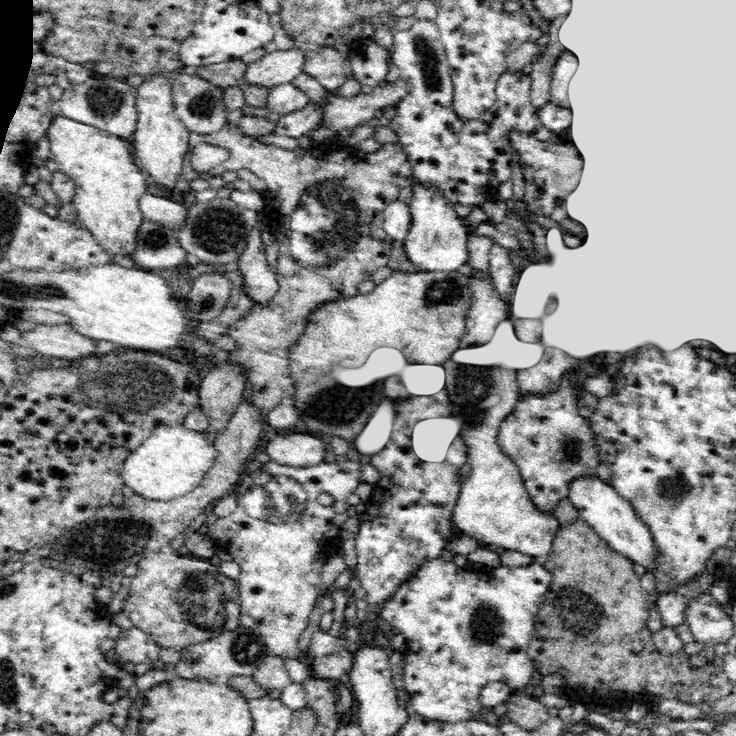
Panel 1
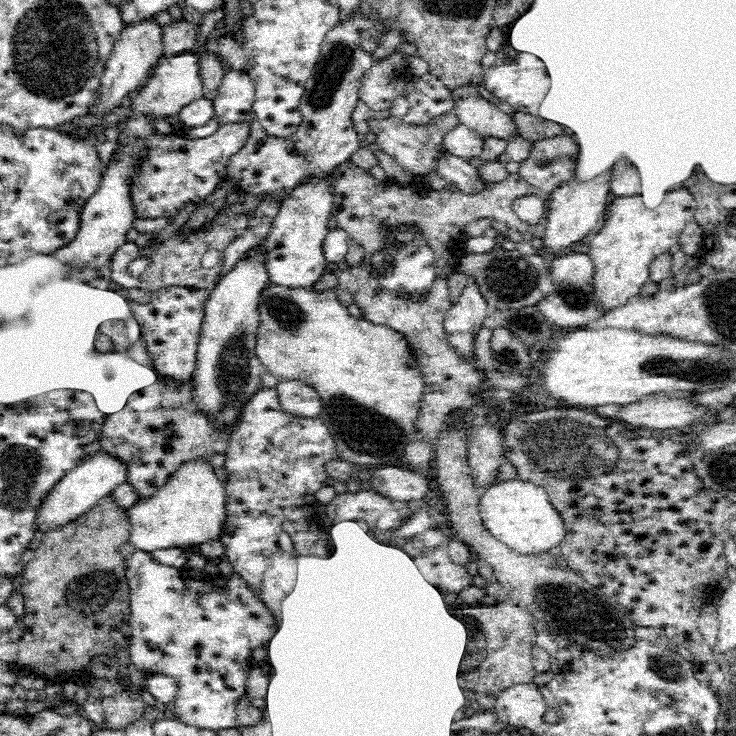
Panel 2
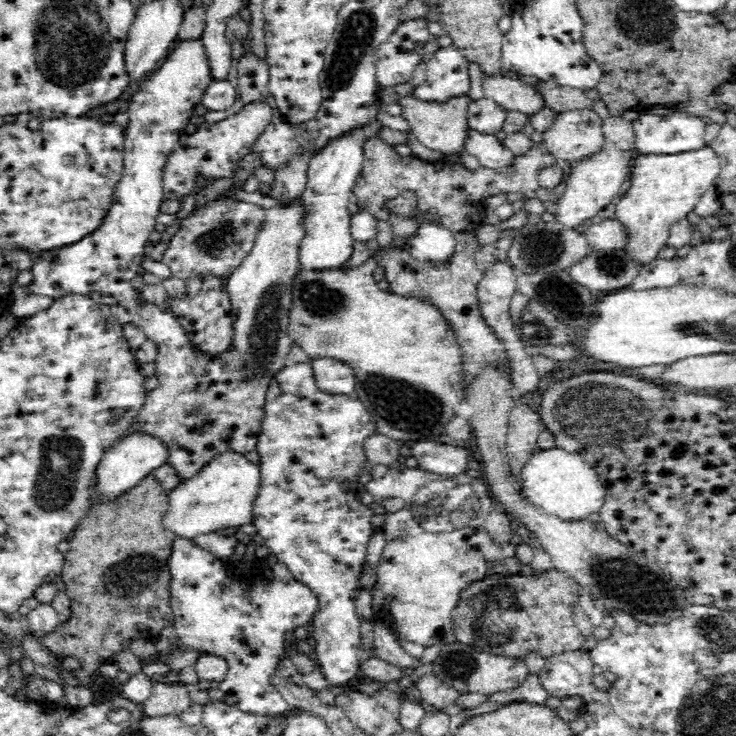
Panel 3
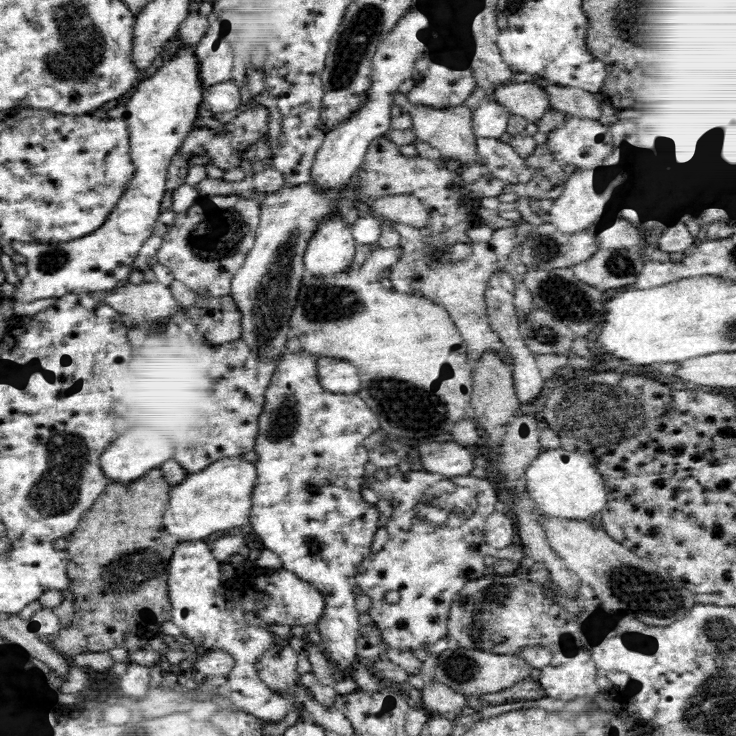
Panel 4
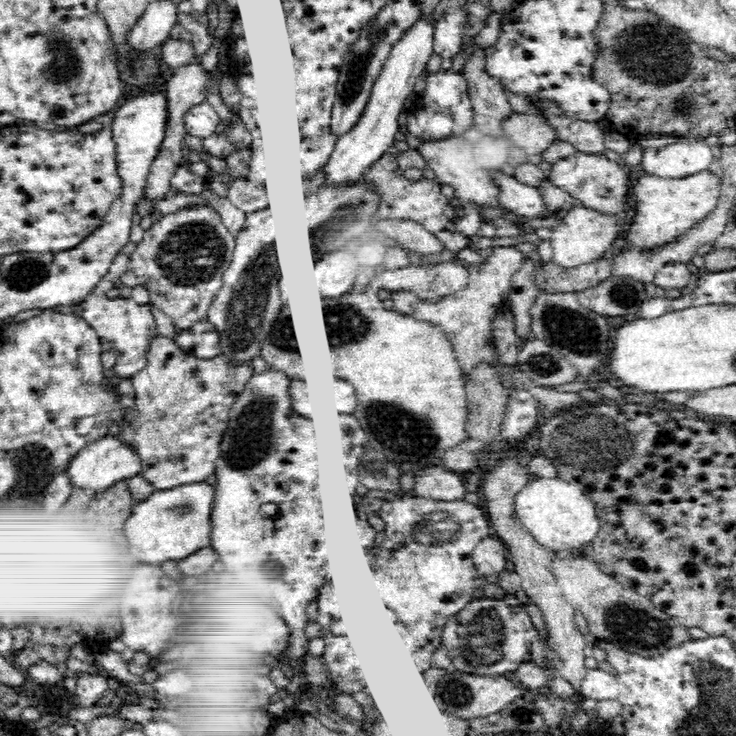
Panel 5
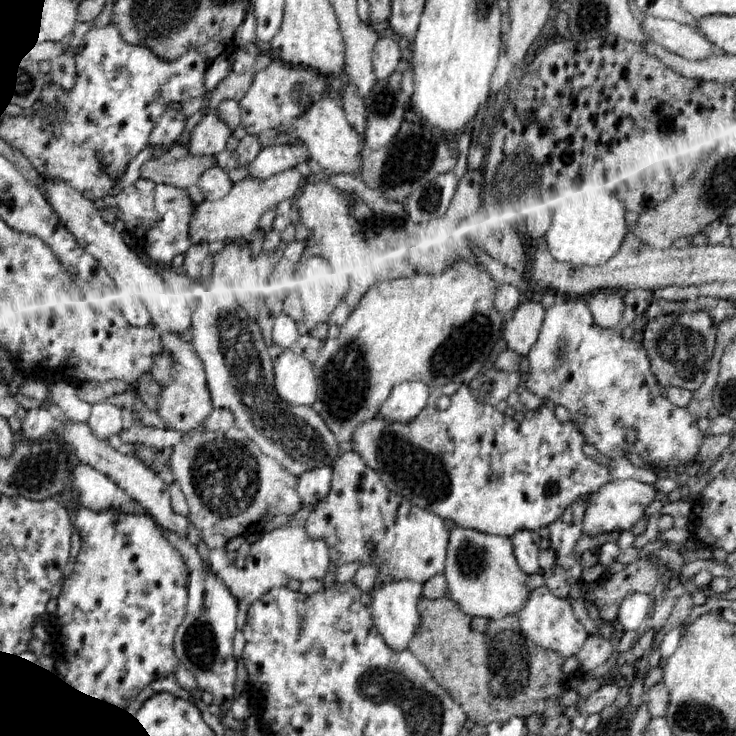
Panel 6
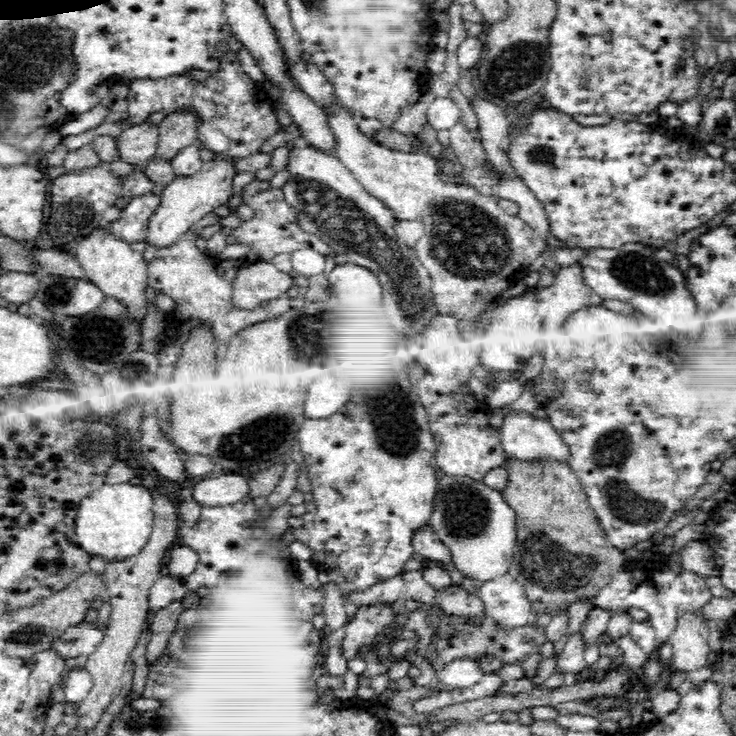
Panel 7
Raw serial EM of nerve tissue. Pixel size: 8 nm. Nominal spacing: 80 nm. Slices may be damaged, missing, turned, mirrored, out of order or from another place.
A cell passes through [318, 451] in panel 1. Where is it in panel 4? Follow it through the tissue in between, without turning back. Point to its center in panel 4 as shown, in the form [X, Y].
[451, 460]

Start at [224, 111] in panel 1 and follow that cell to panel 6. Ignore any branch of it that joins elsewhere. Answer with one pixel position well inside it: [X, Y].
[278, 94]

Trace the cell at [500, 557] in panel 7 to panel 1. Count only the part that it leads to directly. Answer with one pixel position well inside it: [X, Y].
[491, 506]

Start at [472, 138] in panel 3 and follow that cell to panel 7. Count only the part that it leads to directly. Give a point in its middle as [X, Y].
[131, 227]

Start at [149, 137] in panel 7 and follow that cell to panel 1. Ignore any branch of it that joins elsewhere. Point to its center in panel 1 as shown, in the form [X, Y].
[275, 68]

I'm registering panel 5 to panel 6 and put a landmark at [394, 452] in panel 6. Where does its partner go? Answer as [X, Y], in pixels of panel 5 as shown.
[264, 404]

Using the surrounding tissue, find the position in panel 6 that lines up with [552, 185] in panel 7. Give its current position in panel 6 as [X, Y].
[142, 538]

